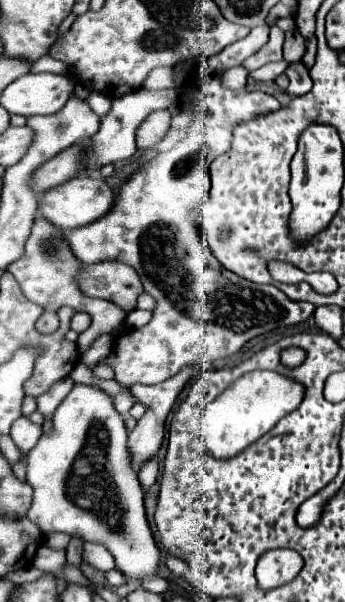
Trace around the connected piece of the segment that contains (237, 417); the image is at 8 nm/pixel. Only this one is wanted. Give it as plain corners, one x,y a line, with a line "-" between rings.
251,371
239,377
235,383
231,383
213,403
213,407
207,407
201,415
205,423
205,443
207,451
215,459
233,459
237,457
245,447
255,443
261,435
271,431
275,423
285,417
287,413
295,411
303,399
303,385
275,373
275,371

